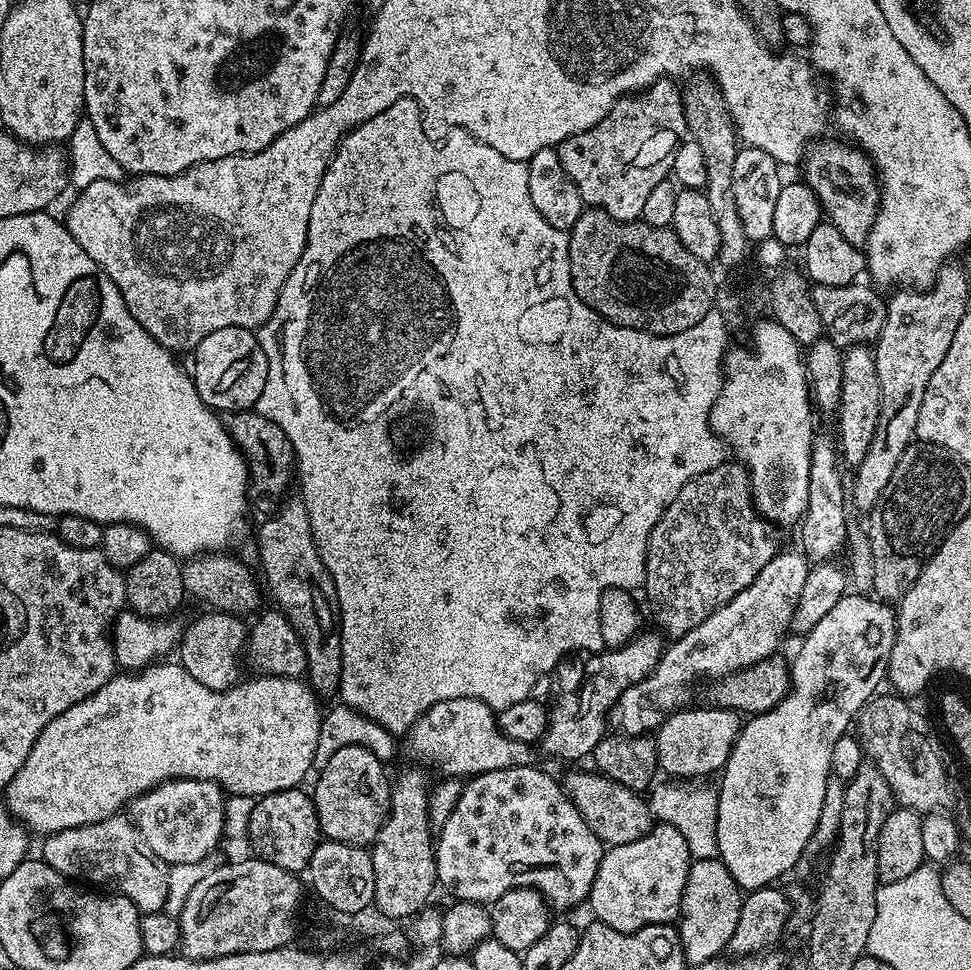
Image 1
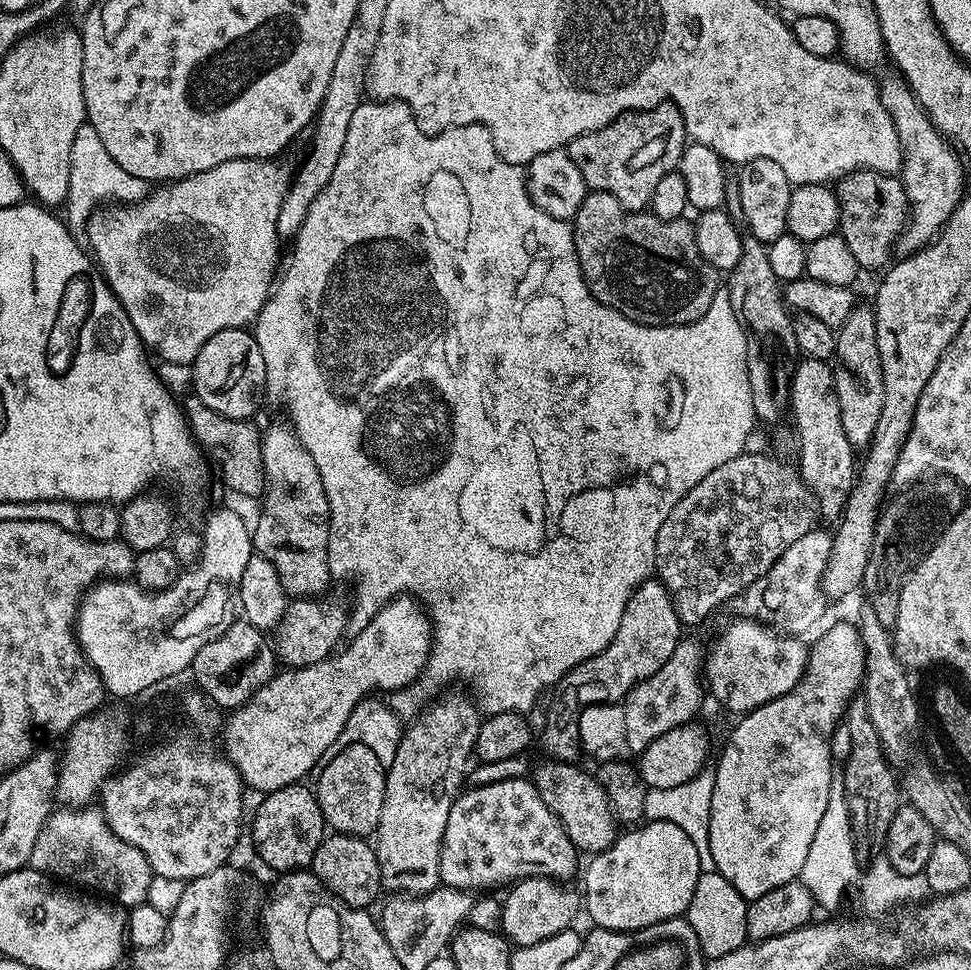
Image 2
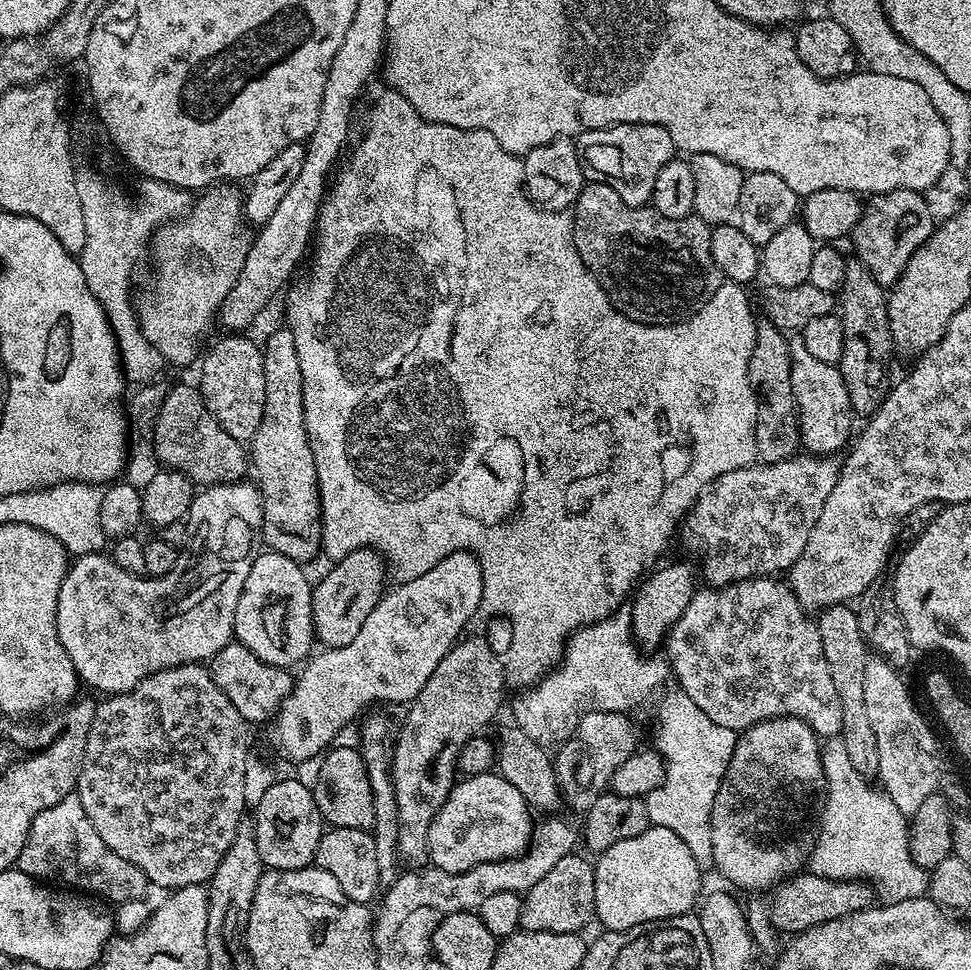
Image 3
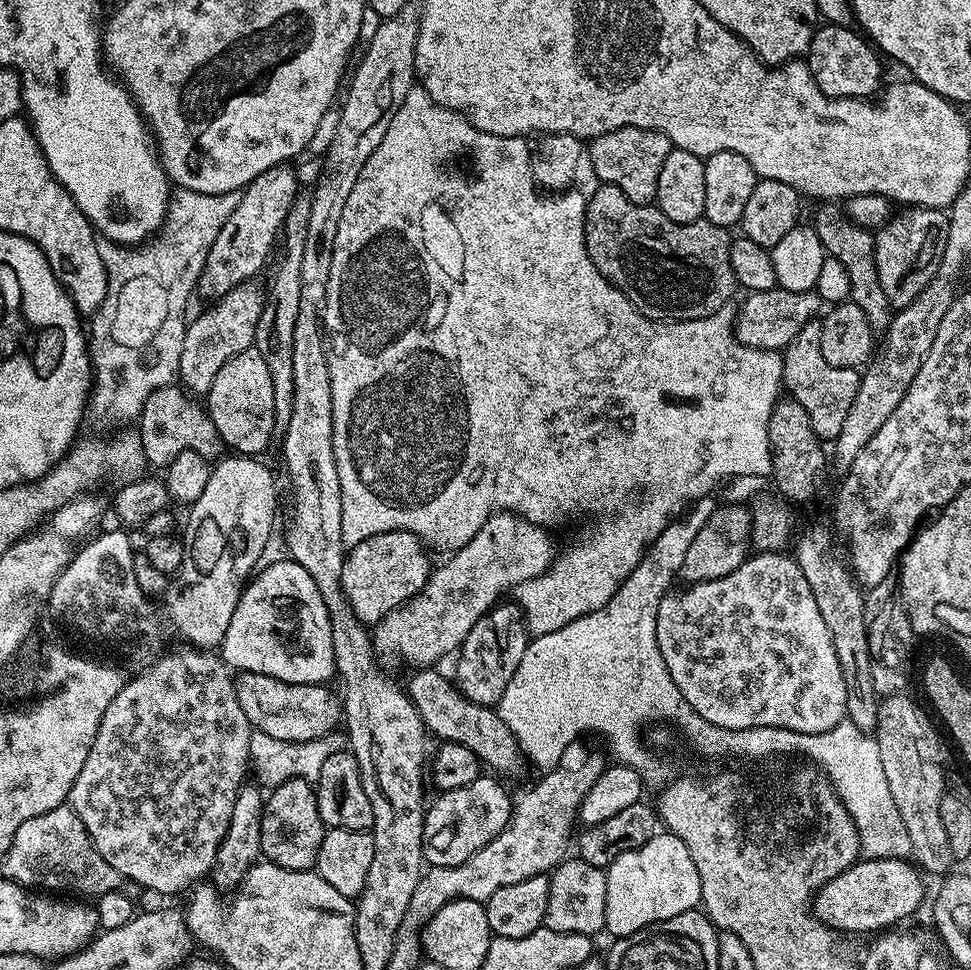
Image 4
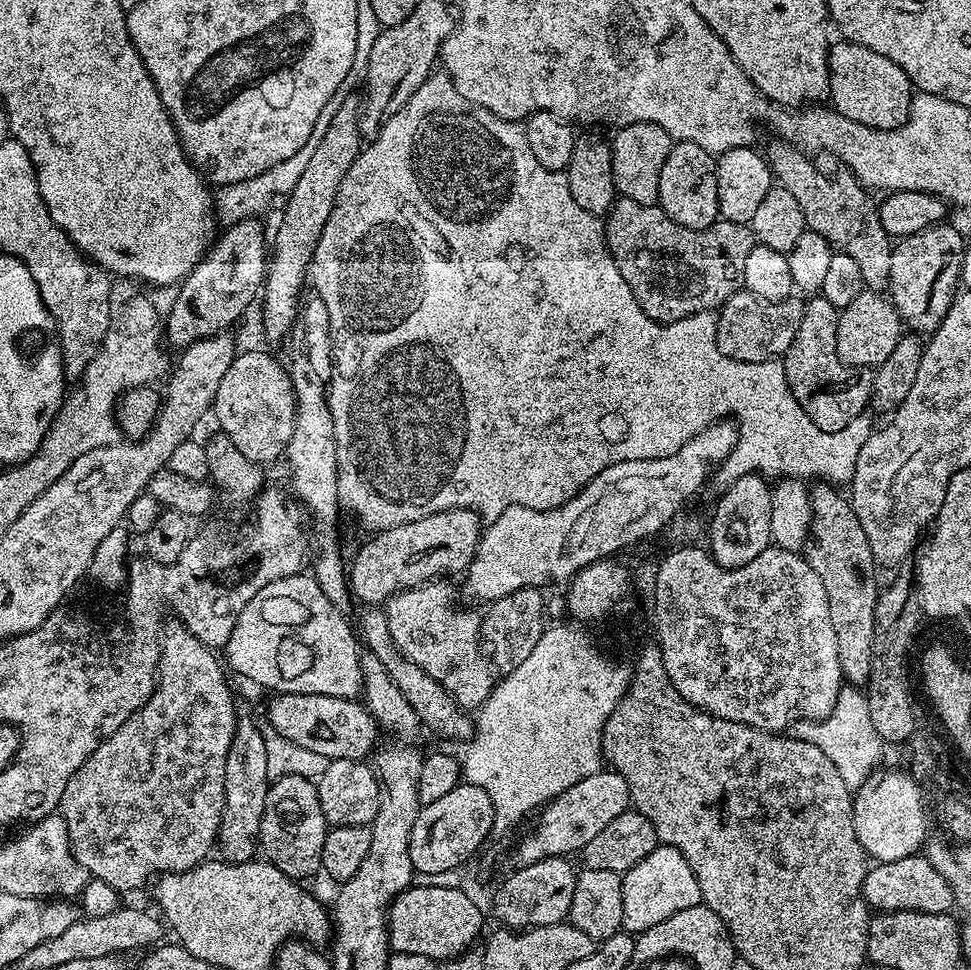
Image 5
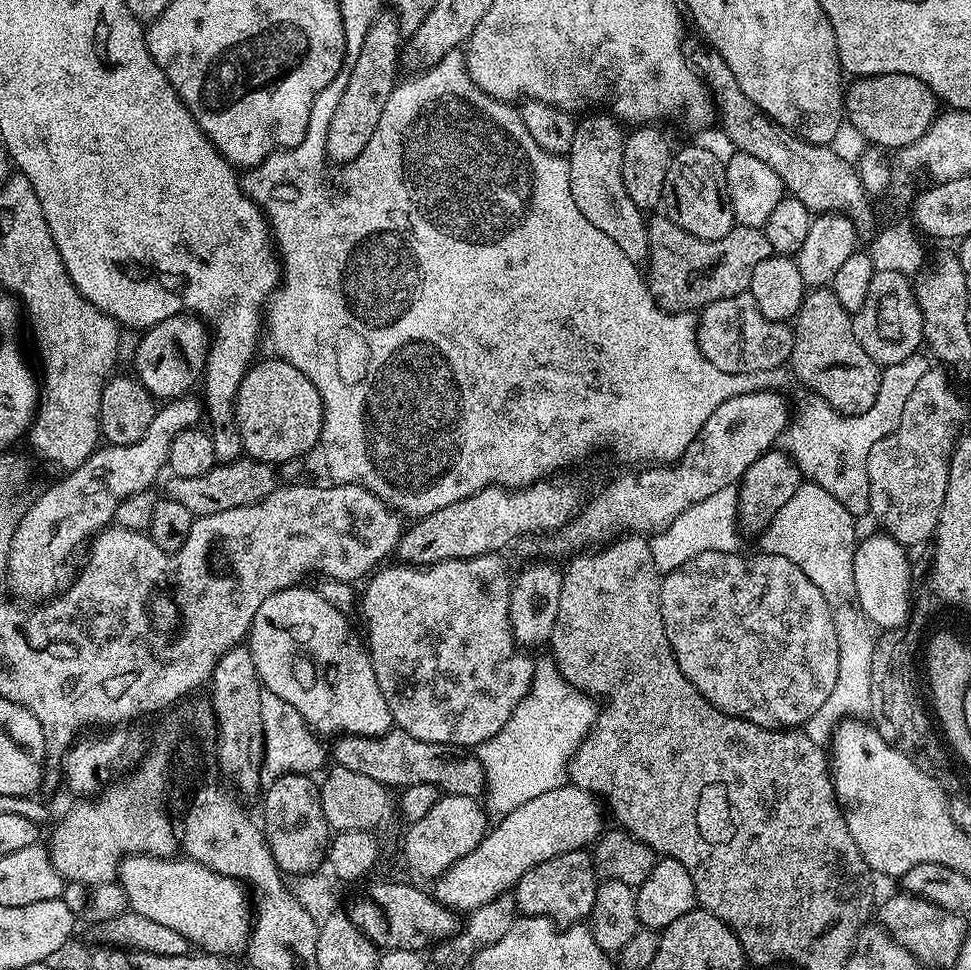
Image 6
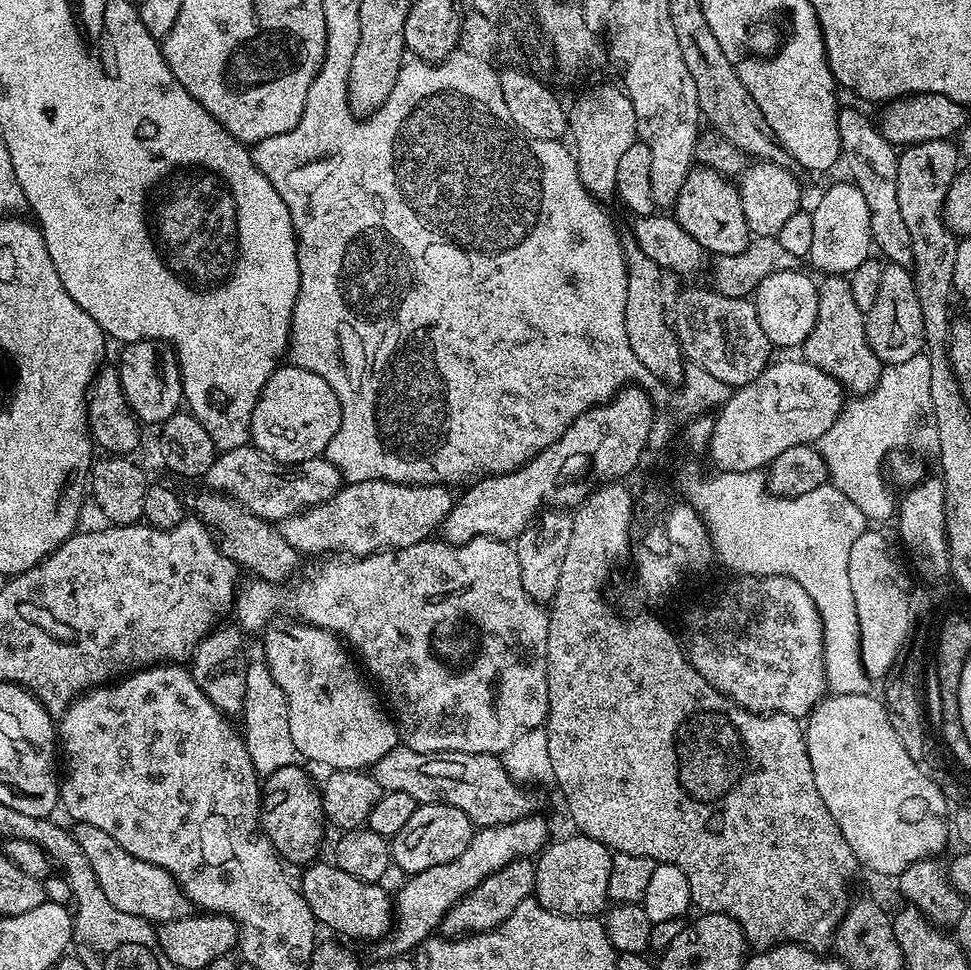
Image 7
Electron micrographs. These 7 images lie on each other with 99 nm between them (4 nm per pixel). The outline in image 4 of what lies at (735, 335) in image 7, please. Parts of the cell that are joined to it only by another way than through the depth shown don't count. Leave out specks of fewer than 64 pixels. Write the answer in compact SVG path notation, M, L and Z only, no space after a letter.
M777 286L761 292L748 292L745 297L744 305L739 305L736 314L734 331L736 339L751 348L773 350L787 348L788 343L794 338L794 334L798 334L798 330L802 330L802 326L813 323L822 312L822 301L815 290L795 292Z

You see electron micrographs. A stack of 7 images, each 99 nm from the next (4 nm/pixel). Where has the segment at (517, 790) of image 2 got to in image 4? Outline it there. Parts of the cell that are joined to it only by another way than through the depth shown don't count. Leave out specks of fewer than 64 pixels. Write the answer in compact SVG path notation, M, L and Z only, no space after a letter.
M481 774L470 786L458 786L458 790L439 793L436 801L427 805L424 814L424 829L422 830L422 856L433 868L442 866L458 866L466 862L482 846L489 844L499 832L508 824L512 817L513 797L508 797L503 786L496 781L497 777L492 774Z

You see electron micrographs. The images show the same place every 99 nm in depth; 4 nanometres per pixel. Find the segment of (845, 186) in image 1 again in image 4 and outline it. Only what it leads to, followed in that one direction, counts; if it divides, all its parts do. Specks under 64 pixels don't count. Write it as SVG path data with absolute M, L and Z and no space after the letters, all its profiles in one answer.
M908 206L897 211L881 228L875 229L874 260L878 266L878 282L882 282L882 290L886 290L886 298L893 309L910 306L914 298L926 292L928 283L935 278L942 254L946 250L949 219L949 213L939 208Z

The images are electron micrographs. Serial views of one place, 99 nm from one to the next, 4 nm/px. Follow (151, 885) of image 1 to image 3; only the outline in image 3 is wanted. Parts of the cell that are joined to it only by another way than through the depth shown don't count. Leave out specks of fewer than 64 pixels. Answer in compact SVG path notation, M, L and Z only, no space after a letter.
M74 794L62 798L62 802L42 810L42 814L38 814L34 818L34 822L30 826L30 834L26 838L26 846L22 846L22 854L16 859L15 867L41 882L64 879L68 884L76 883L80 887L77 889L88 894L95 894L105 901L112 900L113 905L141 899L147 893L149 885L142 870L138 870L138 866L134 866L134 862L126 862L126 858L114 854L114 850L110 850L110 846L106 846L106 842L102 842L102 838L98 838L98 830L94 830L90 818L86 818L86 814L82 810L82 802Z

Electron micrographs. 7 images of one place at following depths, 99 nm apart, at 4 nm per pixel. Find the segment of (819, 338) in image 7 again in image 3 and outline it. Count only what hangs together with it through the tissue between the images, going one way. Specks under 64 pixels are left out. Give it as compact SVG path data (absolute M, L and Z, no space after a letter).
M793 339L790 347L792 350L792 393L800 414L801 445L809 453L818 456L843 453L850 444L848 435L852 432L854 413L850 406L850 394L846 390L846 382L842 378L840 369L837 365L827 364L821 362L819 358L814 358L814 354L806 350L803 339Z

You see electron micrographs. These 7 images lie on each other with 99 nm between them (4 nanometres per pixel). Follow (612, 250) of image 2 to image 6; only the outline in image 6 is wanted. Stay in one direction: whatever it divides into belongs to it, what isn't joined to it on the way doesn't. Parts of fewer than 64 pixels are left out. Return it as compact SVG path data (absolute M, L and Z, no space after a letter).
M660 214L657 220L647 221L649 252L646 261L646 279L648 292L655 298L658 307L673 314L677 312L696 312L705 308L710 302L718 302L722 298L739 296L748 292L750 278L754 274L754 266L762 262L762 258L773 255L766 234L758 228L742 228L733 226L730 234L717 240L703 240L686 230L682 230L667 215Z

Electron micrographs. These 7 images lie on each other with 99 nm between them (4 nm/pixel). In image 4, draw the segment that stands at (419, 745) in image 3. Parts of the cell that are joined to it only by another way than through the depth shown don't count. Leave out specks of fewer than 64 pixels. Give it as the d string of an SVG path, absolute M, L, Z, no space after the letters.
M515 602L504 603L497 603L485 616L478 618L478 622L474 622L474 630L466 634L455 657L455 683L460 693L474 703L499 705L506 682L514 678L514 670L518 670L518 662L522 662L522 654L526 654L530 633L524 622L524 612Z

